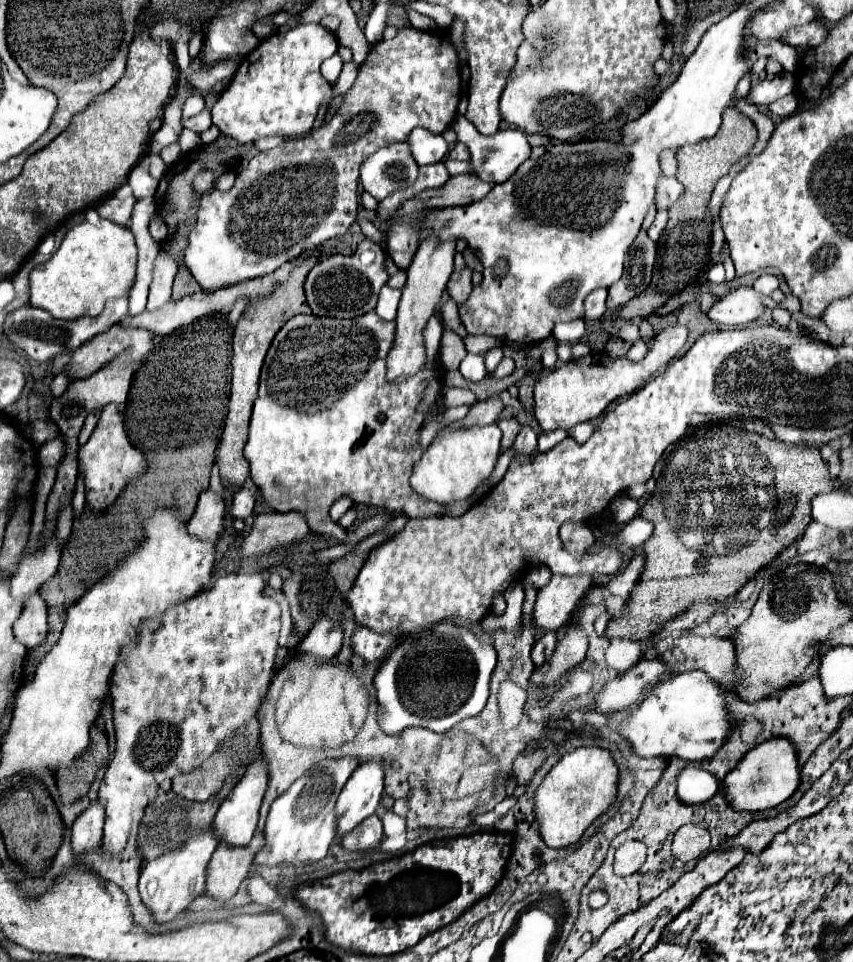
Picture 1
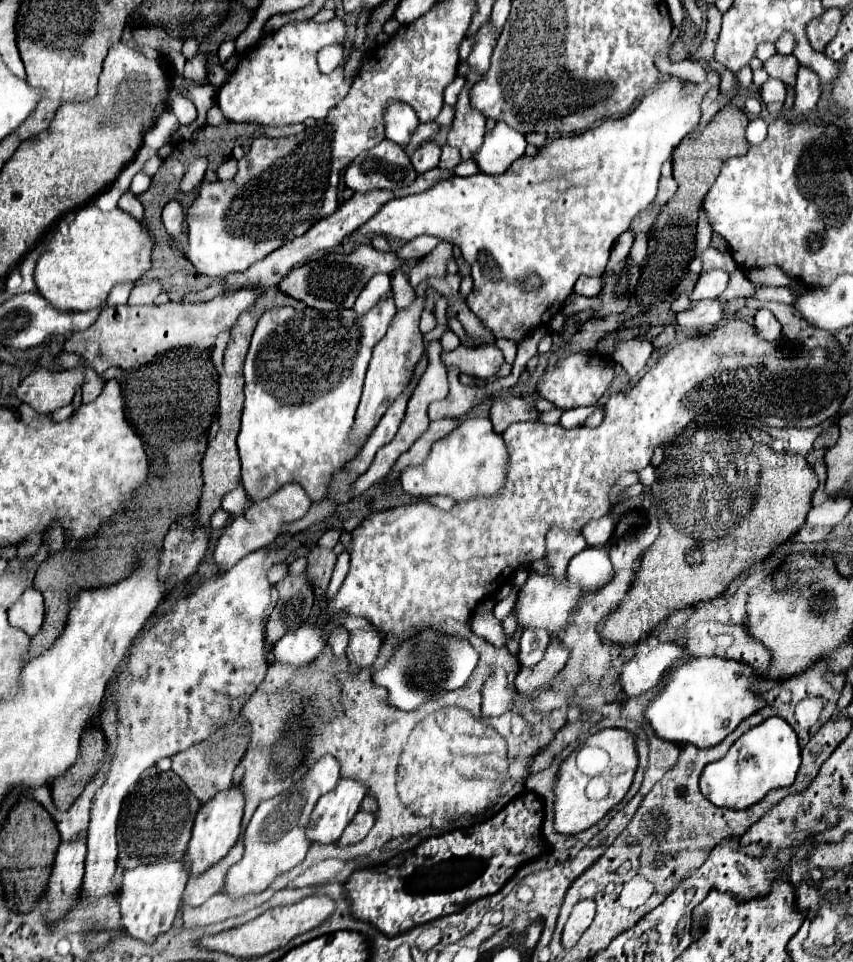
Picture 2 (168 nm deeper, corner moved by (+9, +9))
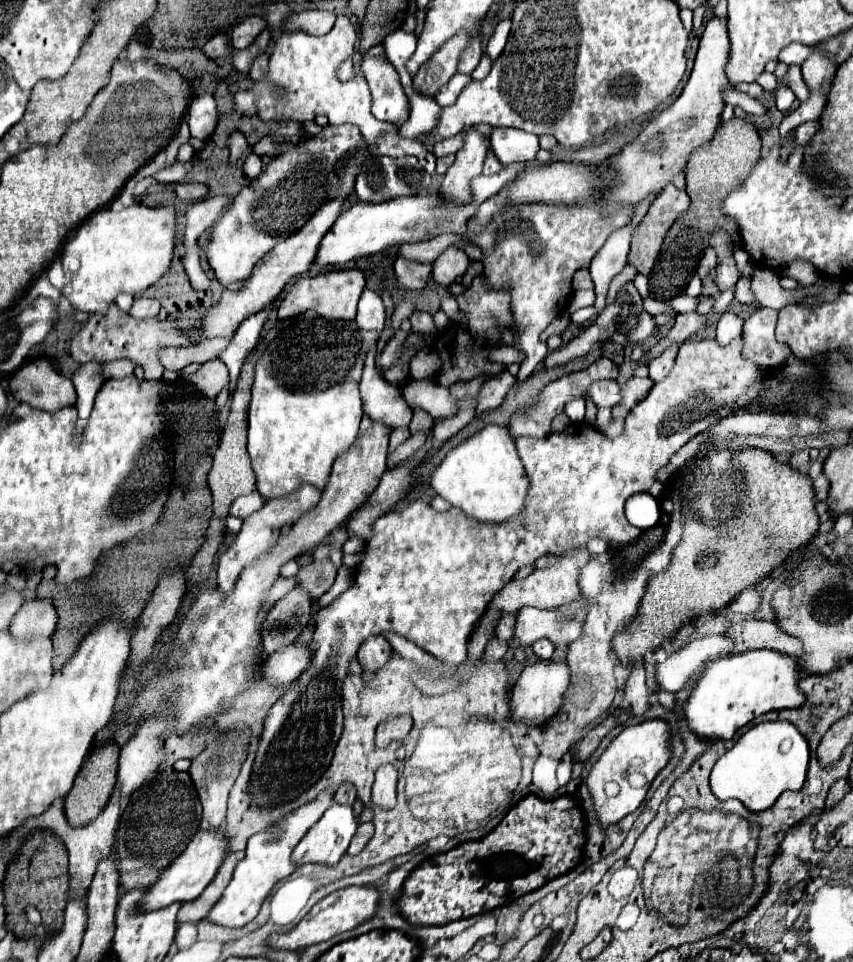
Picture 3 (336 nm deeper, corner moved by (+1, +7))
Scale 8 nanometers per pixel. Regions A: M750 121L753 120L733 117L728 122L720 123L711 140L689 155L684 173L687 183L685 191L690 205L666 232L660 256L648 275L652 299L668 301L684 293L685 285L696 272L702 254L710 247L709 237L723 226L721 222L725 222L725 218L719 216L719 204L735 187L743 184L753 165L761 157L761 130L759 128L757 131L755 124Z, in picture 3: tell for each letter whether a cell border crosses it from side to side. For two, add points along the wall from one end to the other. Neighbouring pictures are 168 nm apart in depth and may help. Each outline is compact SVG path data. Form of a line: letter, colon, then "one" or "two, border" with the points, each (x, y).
A: one

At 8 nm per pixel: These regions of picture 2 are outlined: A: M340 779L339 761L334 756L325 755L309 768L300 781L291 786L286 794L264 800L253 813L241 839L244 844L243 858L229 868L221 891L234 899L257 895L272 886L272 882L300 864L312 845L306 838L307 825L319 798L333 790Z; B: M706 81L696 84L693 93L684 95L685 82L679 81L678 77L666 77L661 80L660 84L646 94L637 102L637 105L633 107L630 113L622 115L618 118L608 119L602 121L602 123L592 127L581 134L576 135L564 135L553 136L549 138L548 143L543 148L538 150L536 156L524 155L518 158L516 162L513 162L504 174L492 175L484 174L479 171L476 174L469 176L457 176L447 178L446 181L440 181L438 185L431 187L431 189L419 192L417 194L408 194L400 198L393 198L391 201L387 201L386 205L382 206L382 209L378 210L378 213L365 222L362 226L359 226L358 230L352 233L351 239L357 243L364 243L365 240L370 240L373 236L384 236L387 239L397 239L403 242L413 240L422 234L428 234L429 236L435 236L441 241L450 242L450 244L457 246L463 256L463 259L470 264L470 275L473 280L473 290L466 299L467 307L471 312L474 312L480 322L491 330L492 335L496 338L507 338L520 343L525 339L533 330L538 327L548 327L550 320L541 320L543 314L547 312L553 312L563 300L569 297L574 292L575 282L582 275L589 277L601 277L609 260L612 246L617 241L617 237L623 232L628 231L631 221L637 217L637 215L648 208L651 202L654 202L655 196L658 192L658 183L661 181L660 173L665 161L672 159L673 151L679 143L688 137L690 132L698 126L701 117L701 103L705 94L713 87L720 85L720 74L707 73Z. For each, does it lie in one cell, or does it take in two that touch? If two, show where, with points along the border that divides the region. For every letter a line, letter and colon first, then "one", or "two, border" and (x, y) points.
A: one
B: one

